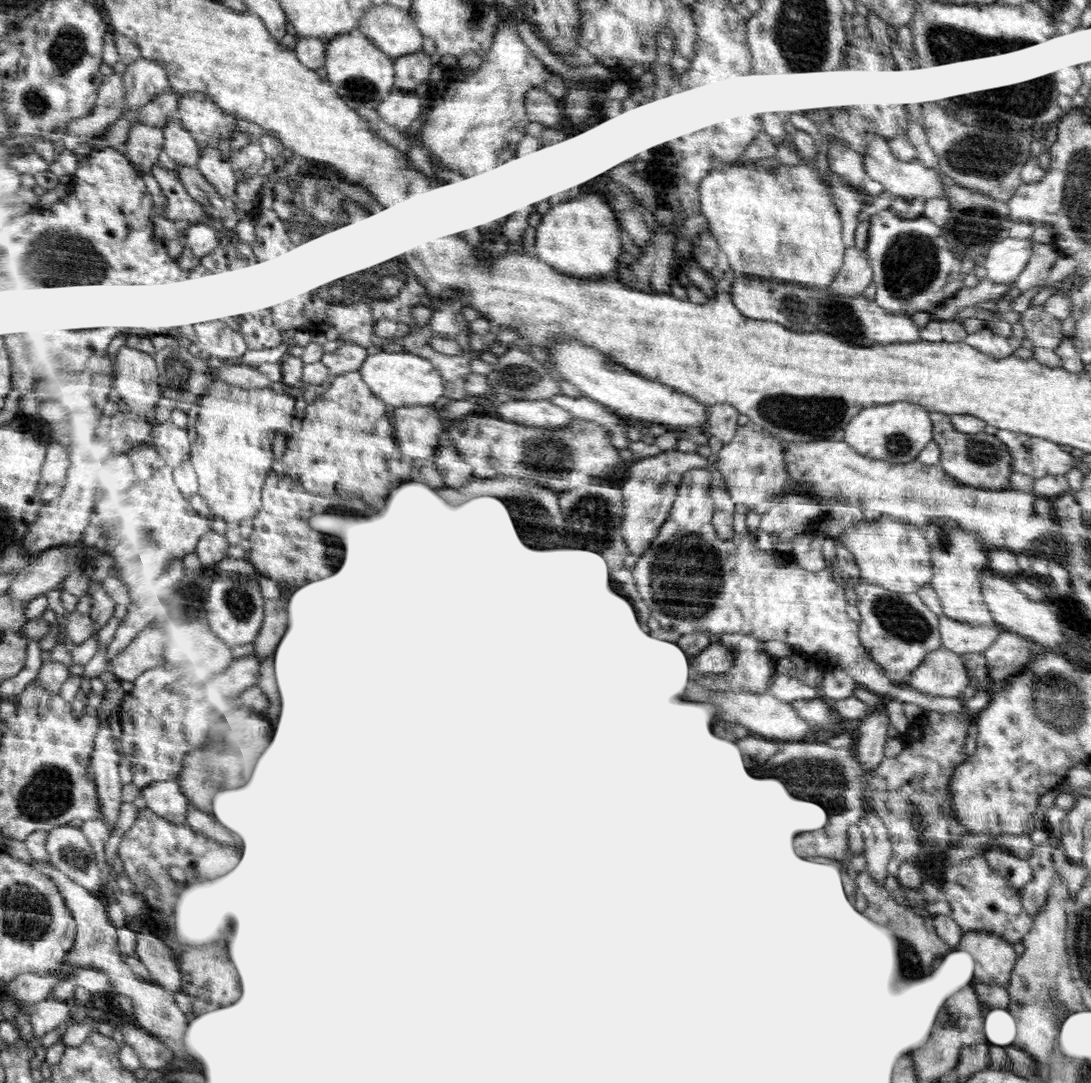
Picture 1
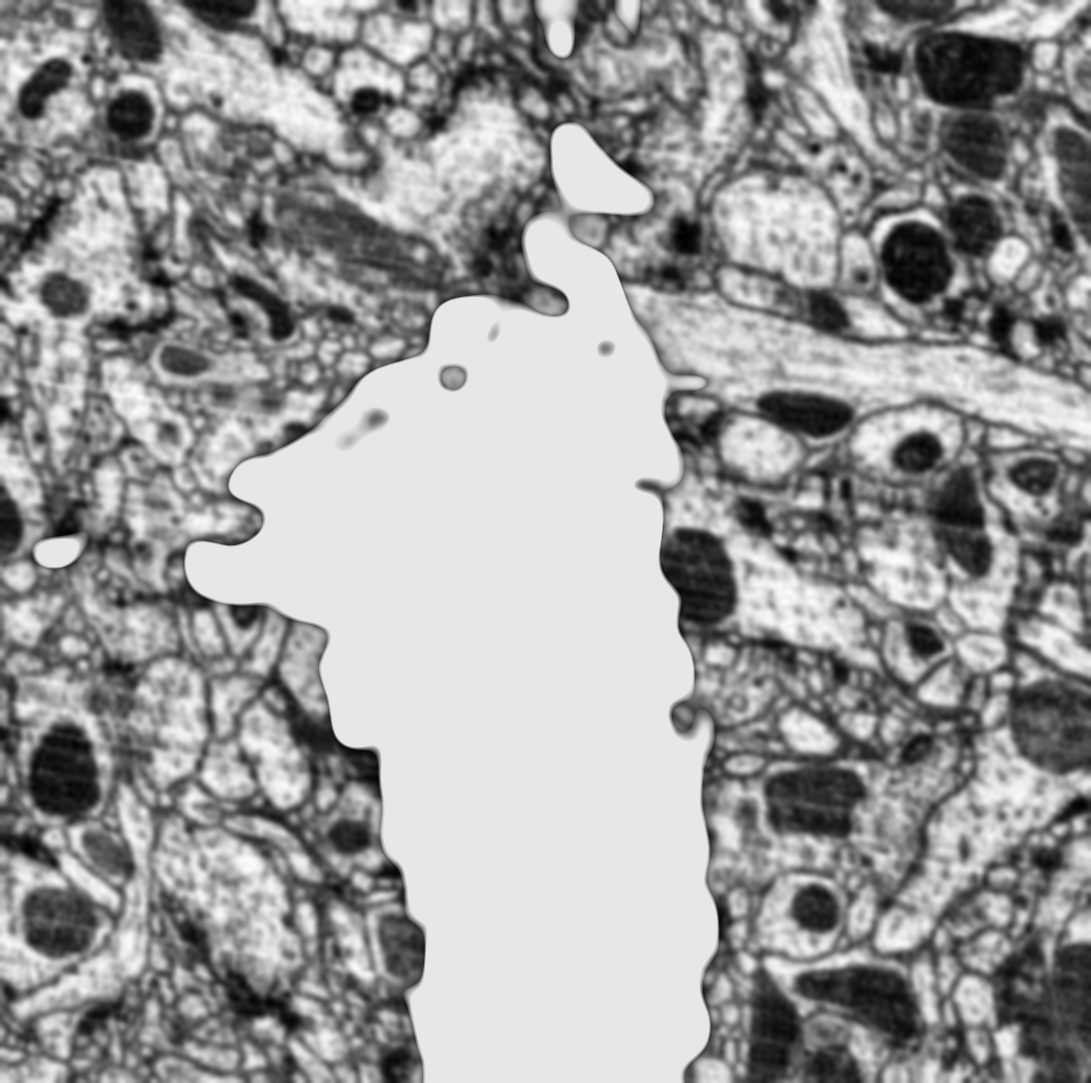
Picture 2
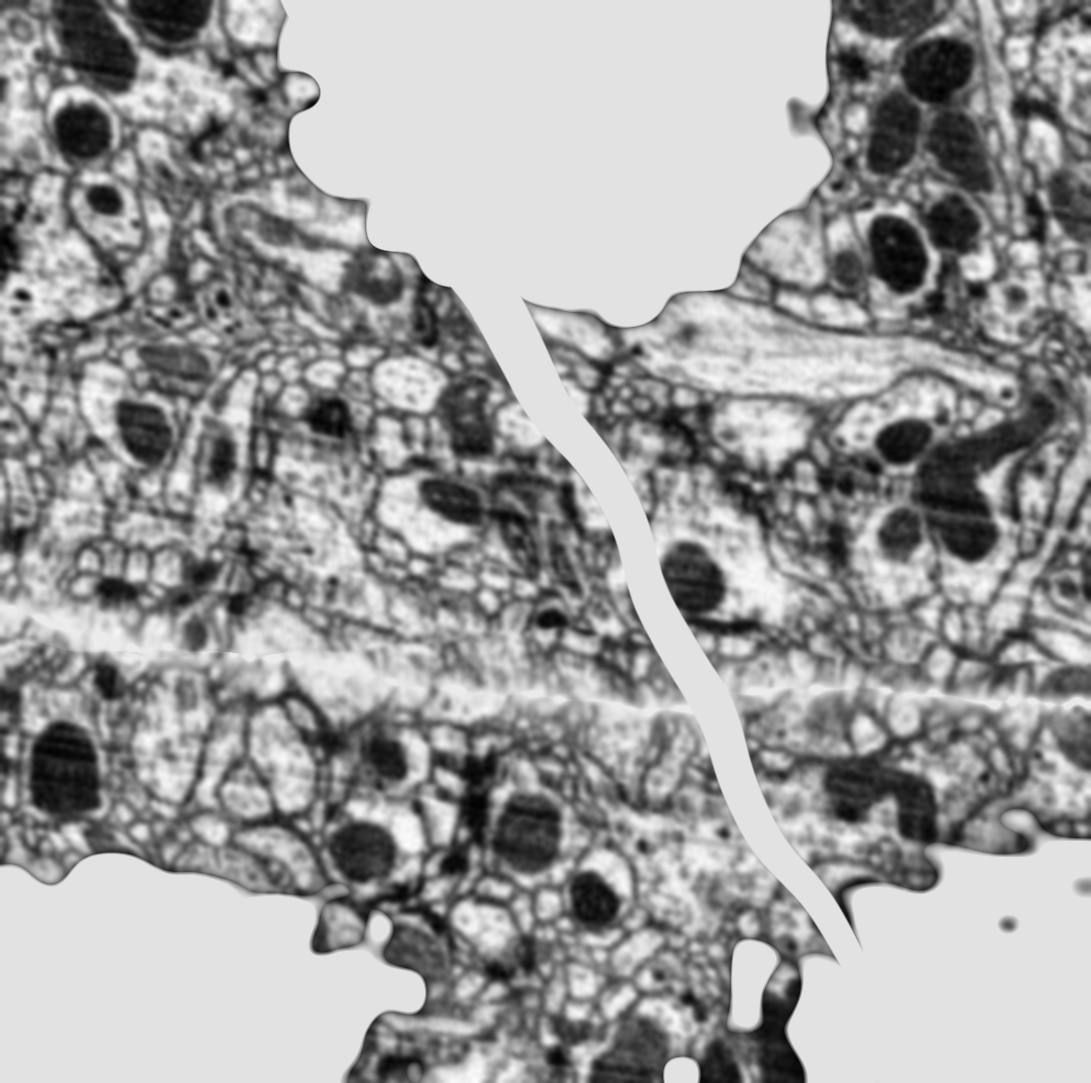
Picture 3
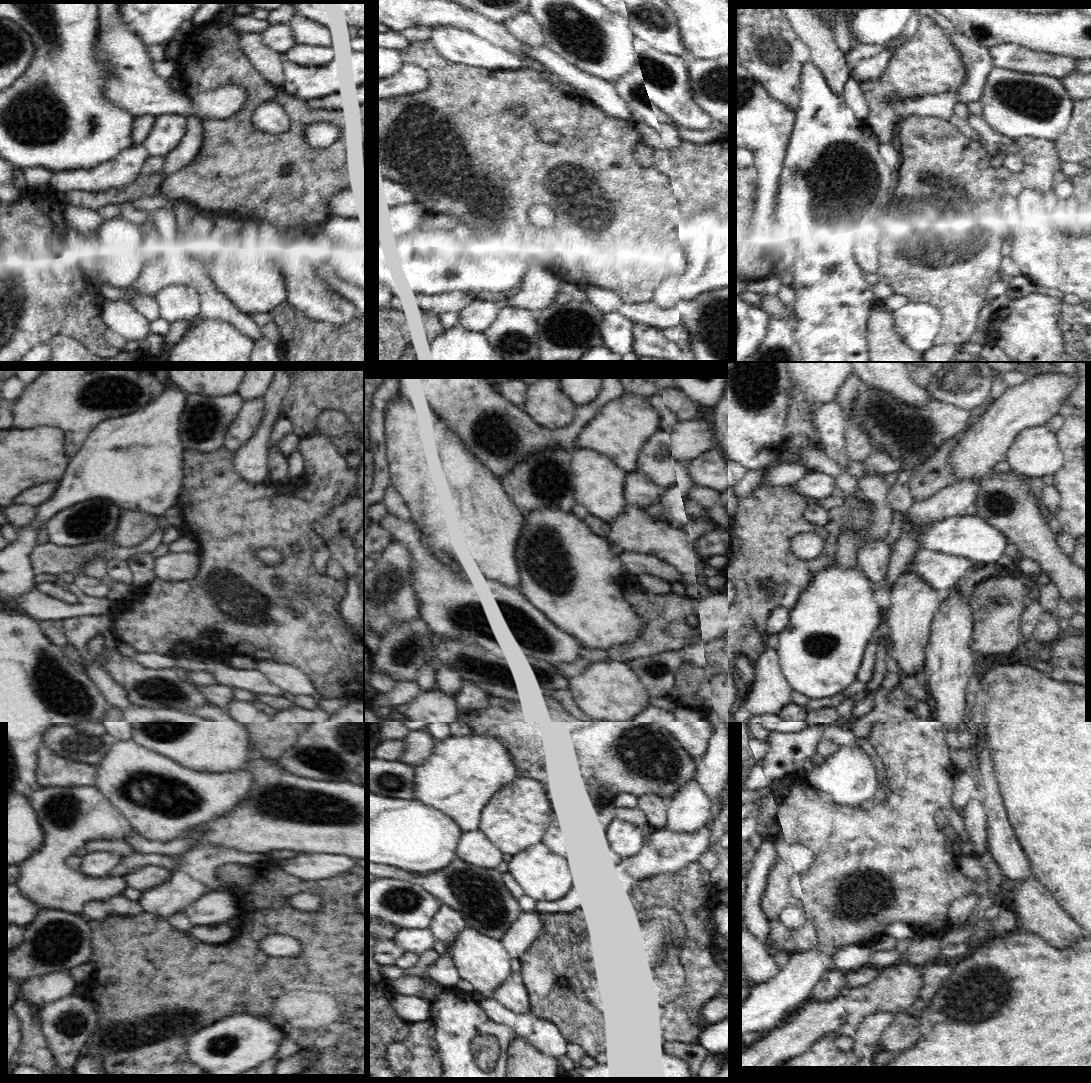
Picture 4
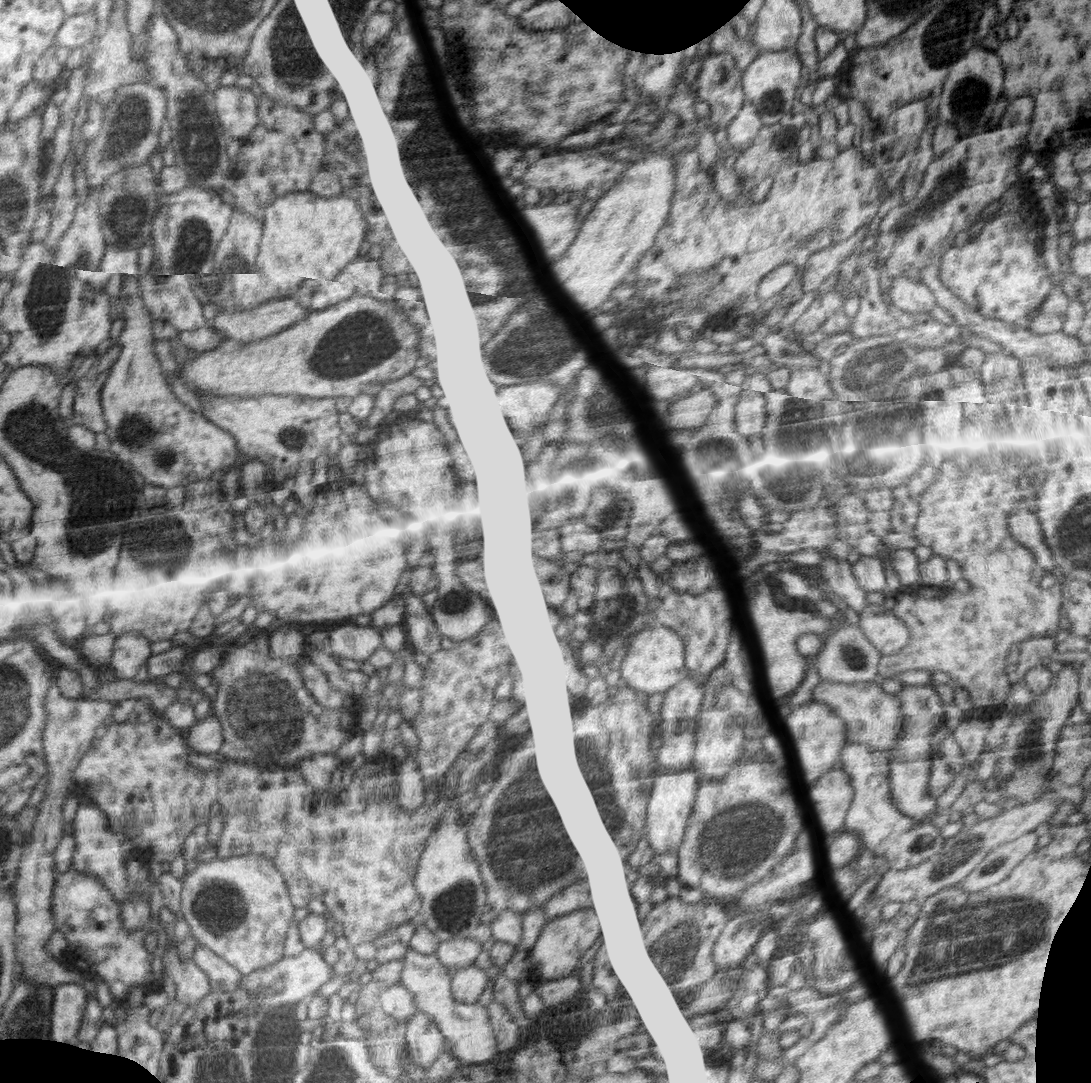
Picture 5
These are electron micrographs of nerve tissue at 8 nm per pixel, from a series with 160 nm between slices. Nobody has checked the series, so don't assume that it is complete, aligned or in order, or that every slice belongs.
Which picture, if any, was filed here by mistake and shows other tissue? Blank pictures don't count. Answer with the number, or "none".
4

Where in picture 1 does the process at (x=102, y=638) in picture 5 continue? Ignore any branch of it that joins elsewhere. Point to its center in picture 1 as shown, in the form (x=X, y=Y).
(x=944, y=674)

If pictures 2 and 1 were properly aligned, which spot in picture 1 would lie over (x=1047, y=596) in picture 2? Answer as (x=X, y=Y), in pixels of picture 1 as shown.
(x=1023, y=574)

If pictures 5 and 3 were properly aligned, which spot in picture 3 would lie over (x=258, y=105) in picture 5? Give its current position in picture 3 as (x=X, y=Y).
(x=830, y=109)

